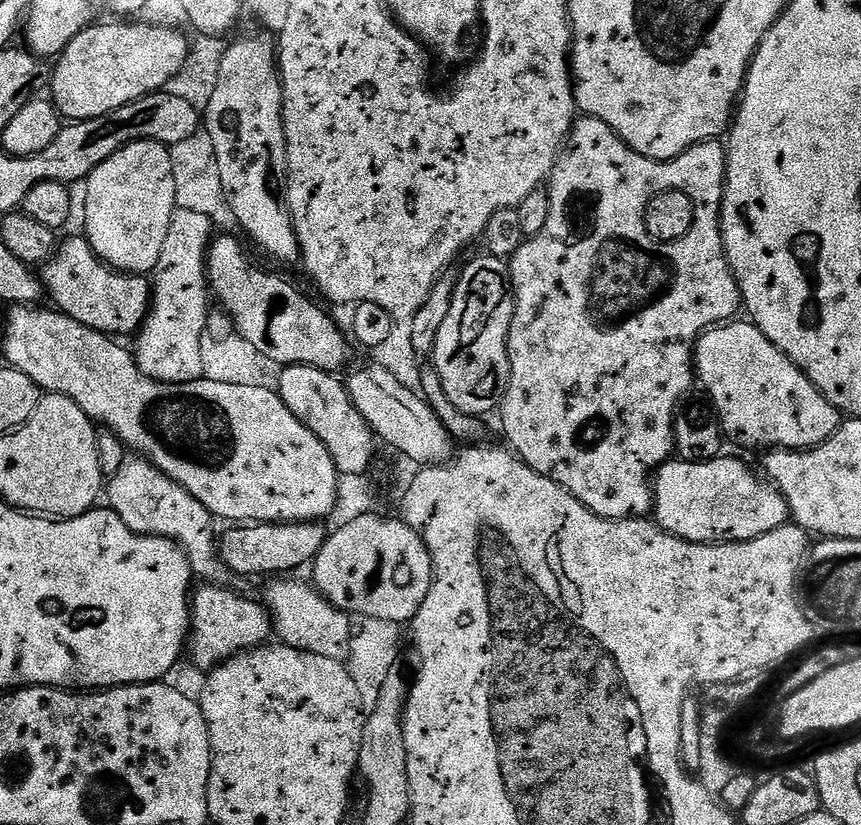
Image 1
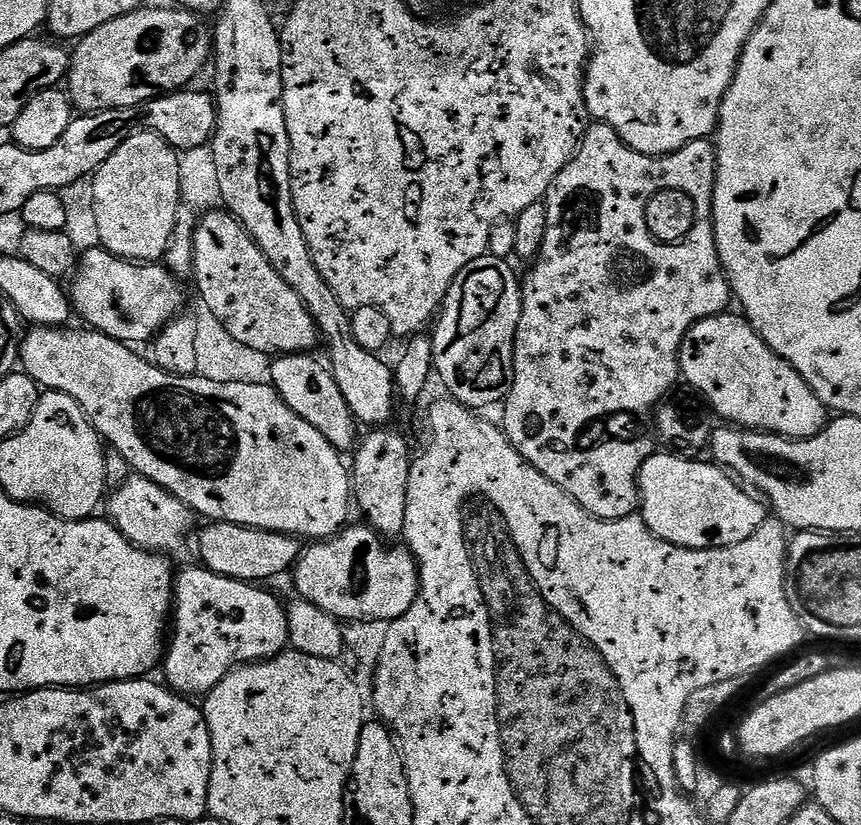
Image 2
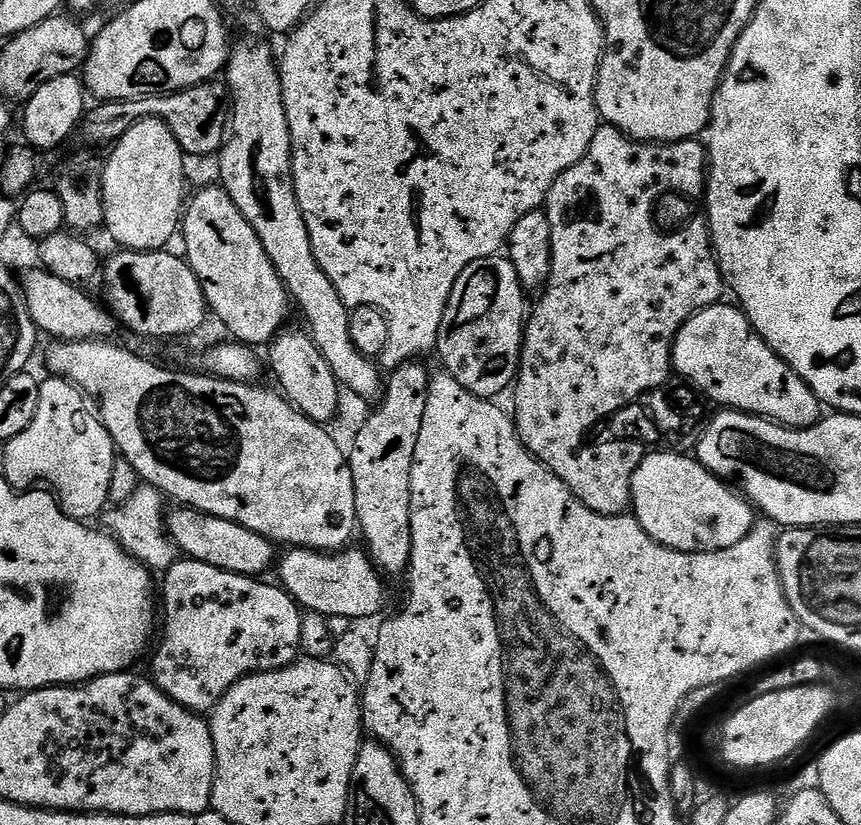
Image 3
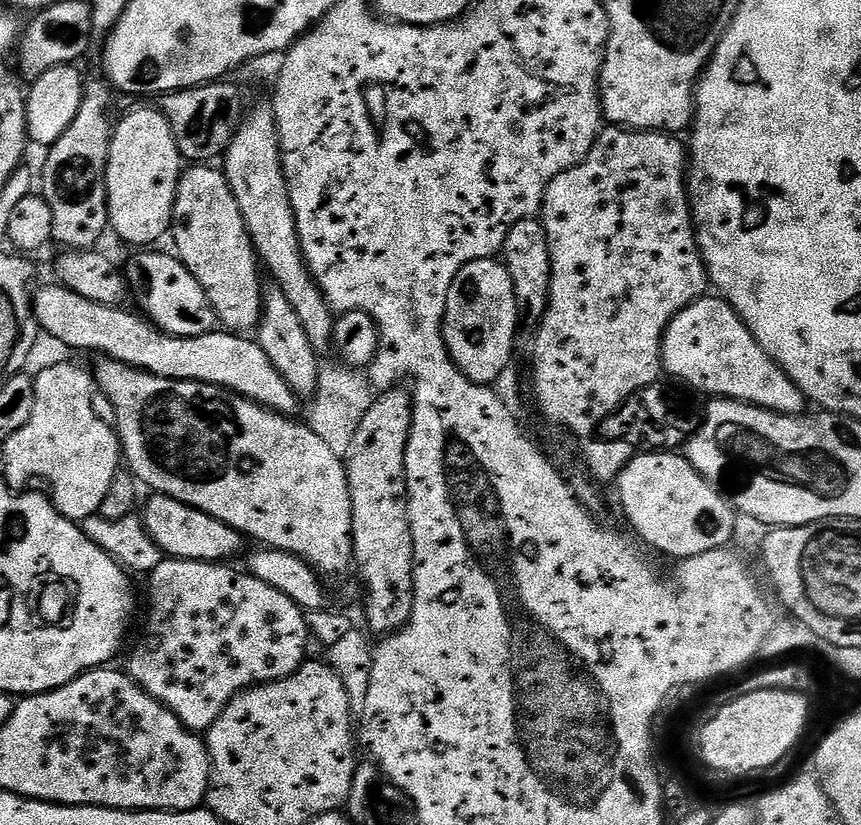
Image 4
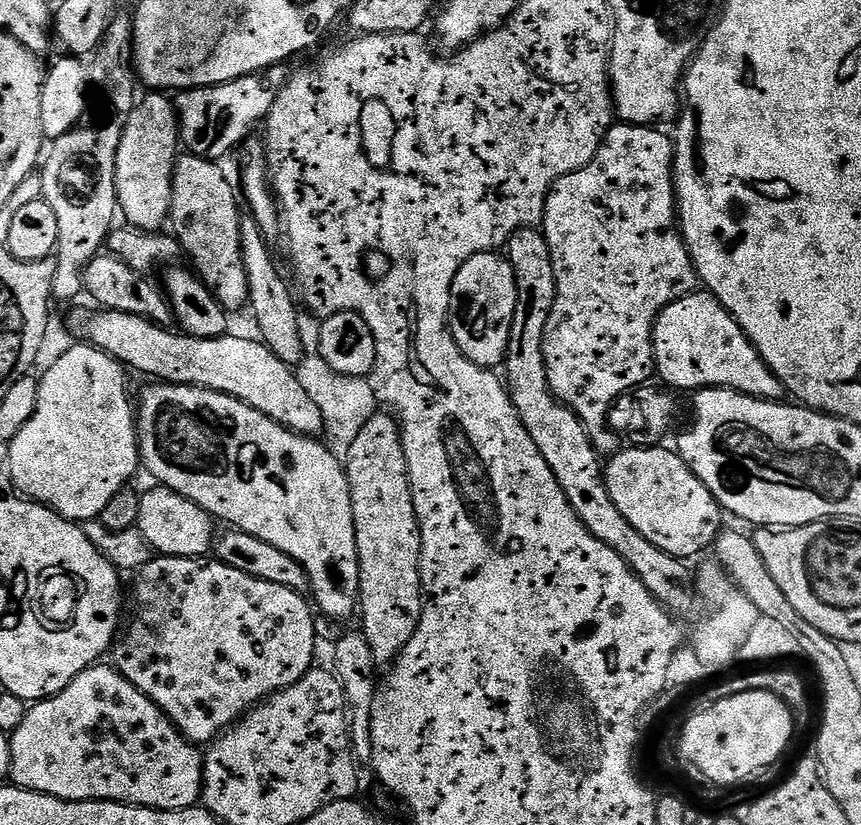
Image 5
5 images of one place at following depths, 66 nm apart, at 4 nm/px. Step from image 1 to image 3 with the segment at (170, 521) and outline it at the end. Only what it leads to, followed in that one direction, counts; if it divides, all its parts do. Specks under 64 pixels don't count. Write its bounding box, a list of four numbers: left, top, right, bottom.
[107,483,178,574]

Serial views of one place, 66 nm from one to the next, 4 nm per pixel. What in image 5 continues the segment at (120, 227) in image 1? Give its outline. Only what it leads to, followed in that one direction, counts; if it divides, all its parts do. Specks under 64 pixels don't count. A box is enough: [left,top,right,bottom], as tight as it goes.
[115,92,180,232]

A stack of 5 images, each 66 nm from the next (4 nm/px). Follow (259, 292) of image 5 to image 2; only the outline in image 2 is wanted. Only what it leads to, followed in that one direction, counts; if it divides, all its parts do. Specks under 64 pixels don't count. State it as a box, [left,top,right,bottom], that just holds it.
[272,352,358,454]

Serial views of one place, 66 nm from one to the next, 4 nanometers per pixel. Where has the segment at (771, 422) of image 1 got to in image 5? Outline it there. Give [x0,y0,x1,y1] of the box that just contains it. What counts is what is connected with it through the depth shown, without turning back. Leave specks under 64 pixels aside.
[652,290,785,401]

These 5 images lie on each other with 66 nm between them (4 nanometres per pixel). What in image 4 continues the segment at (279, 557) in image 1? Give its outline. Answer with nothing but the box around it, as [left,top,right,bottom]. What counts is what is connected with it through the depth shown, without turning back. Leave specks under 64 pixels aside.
[142,495,245,562]

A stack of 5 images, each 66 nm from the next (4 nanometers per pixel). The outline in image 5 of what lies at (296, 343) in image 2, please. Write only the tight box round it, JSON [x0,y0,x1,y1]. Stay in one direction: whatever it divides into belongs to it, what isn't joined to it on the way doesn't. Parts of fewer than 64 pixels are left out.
[170,154,250,314]

